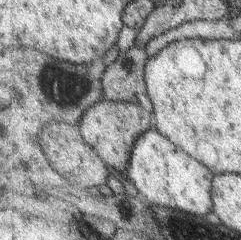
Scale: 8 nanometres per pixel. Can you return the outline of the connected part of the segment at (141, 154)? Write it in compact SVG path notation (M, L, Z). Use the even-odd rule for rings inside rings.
M157 129L147 131L135 142L125 176L135 185L139 196L154 209L172 208L194 216L209 215L213 211L213 171L187 155Z

